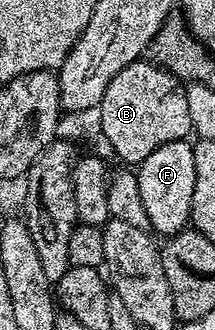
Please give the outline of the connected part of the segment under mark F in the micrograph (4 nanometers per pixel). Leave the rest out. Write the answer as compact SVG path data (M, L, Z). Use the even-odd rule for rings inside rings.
M187 139L166 142L166 146L158 146L150 158L146 158L135 169L138 182L138 194L142 194L142 204L146 206L146 216L150 218L151 231L161 232L161 237L171 238L177 232L189 227L192 219L192 203L194 202L194 150Z

